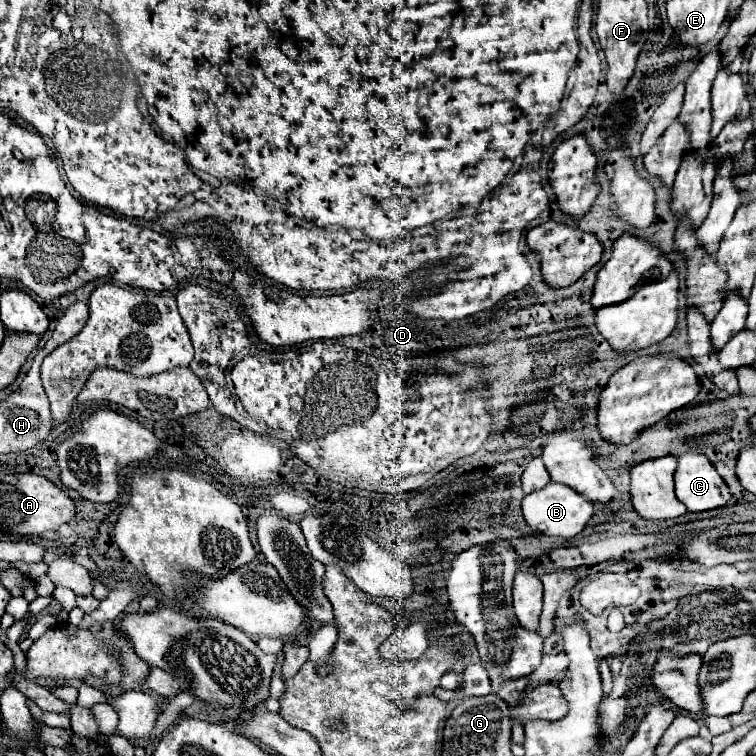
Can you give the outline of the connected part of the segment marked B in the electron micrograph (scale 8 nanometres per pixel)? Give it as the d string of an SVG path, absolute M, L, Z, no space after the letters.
M550 481L540 491L534 491L522 499L522 513L524 513L526 523L534 531L544 533L544 535L562 537L562 539L572 539L586 527L588 519L594 513L594 503L588 501L586 497L580 497L580 493L576 493L574 489L568 489L566 485Z

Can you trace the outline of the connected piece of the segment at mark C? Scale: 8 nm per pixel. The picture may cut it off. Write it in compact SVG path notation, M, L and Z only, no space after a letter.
M688 451L678 455L674 483L676 497L688 507L688 511L708 511L732 501L724 479L702 453Z

